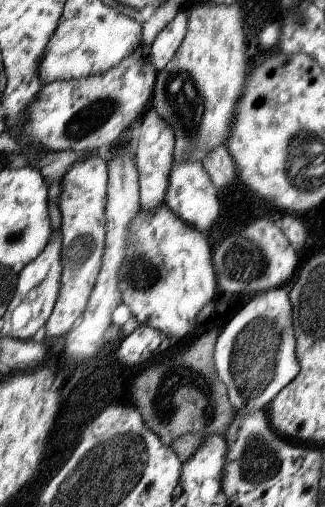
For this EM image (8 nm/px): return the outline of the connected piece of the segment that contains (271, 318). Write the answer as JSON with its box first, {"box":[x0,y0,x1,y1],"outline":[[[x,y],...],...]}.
{"box":[214,287,300,414],"outline":[[[284,287],[266,290],[246,300],[244,305],[233,312],[222,332],[217,337],[214,350],[214,366],[220,381],[226,386],[230,404],[235,412],[246,414],[250,410],[260,410],[268,405],[298,376],[300,364],[296,358],[296,338],[293,328],[292,305],[289,293]]]}

